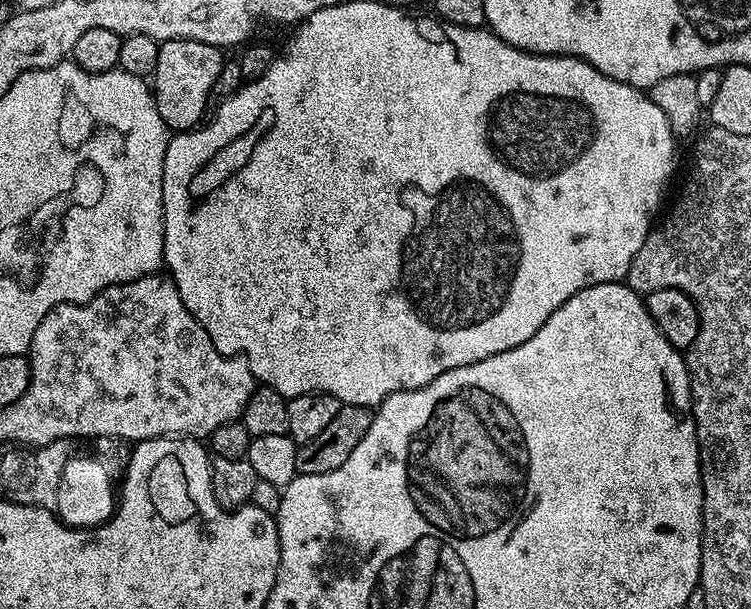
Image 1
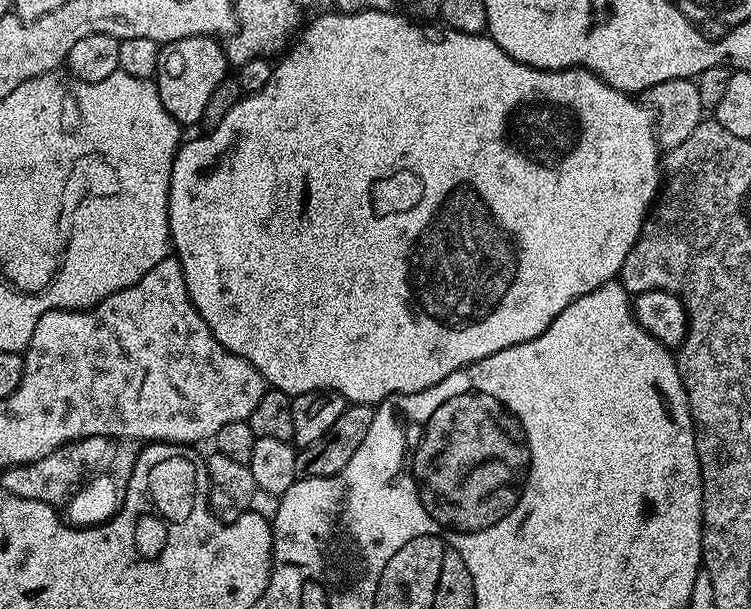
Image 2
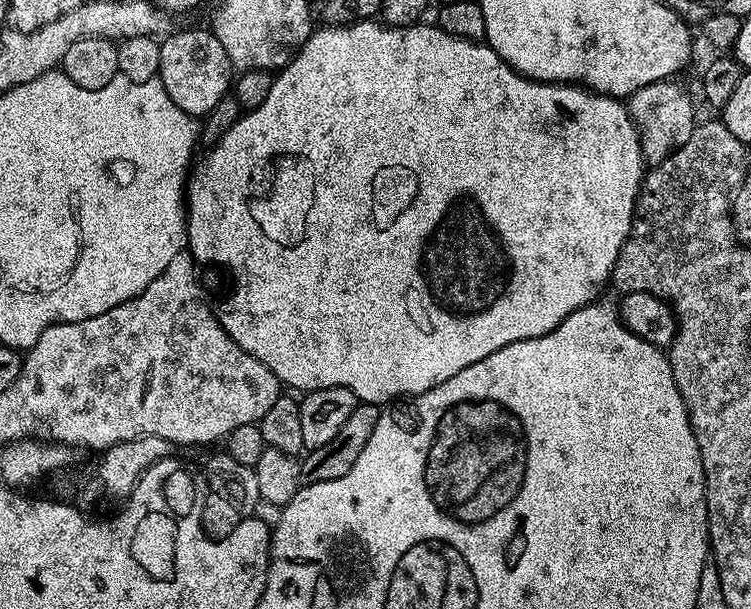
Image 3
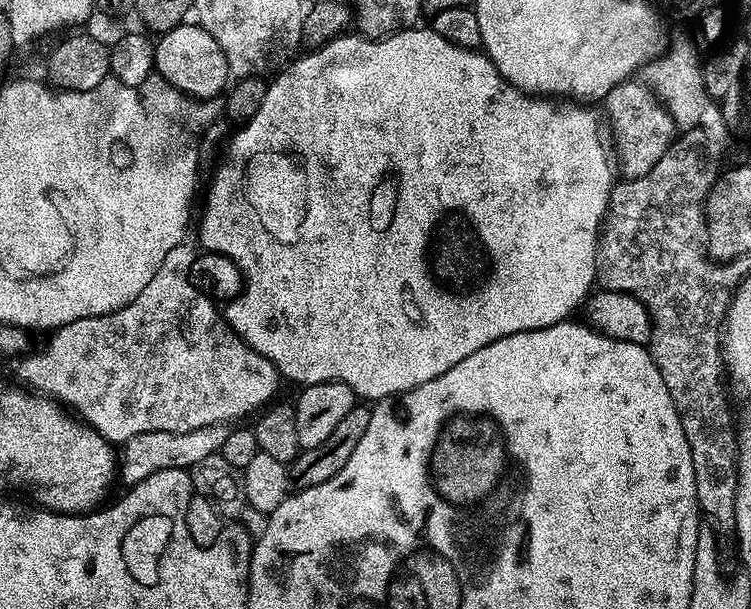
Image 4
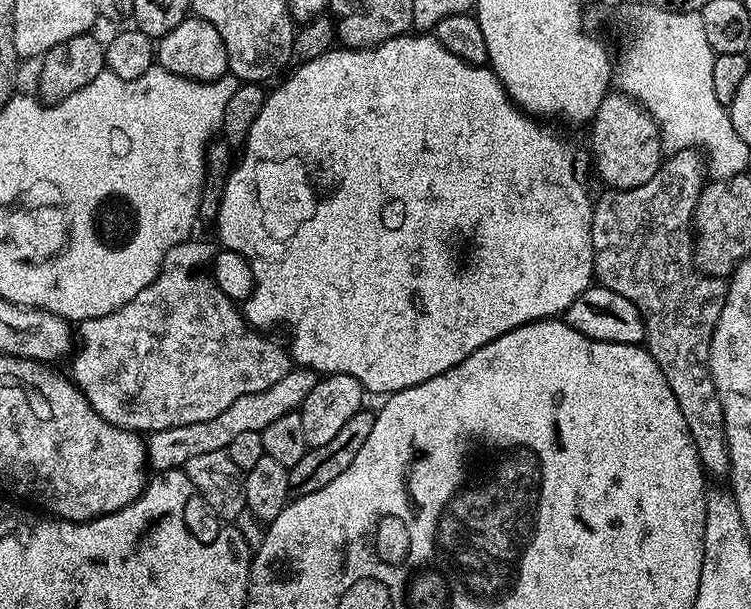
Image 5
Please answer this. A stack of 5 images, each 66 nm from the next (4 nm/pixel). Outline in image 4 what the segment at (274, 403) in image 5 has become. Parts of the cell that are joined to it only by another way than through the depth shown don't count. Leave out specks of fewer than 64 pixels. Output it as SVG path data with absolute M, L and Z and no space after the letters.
M215 424L214 426L202 426L202 430L186 430L185 432L146 430L146 434L134 434L134 438L123 441L118 452L119 483L131 486L150 478L150 474L167 468L190 470L198 462L202 462L202 458L217 455L222 442L226 442L229 431L228 424Z

